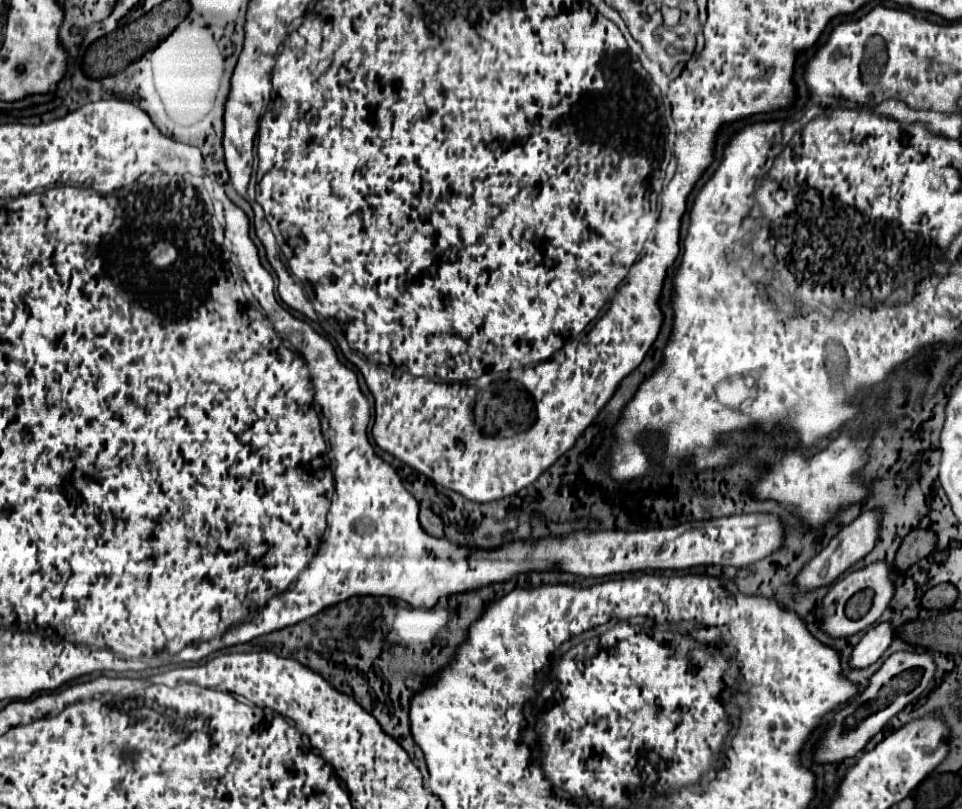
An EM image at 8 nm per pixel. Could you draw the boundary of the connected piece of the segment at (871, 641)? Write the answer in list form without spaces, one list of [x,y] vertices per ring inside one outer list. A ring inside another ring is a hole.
[[[879,623],[875,627],[871,627],[863,639],[853,647],[853,653],[849,657],[849,667],[853,669],[863,669],[873,665],[883,651],[891,645],[893,641],[893,627],[891,623]]]

